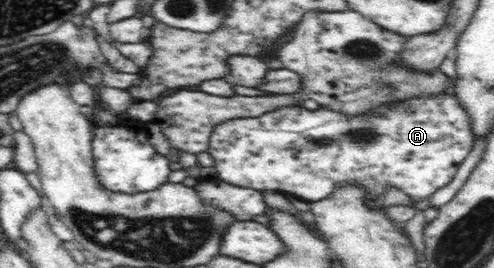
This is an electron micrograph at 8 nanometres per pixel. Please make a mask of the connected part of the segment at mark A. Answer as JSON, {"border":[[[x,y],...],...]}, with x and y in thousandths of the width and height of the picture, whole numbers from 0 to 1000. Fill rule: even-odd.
{"border":[[[905,354],[834,358],[802,407],[769,399],[761,422],[698,429],[668,403],[615,407],[613,392],[567,399],[518,437],[466,440],[457,474],[441,474],[425,578],[437,660],[474,694],[518,713],[575,716],[628,757],[668,739],[694,687],[741,698],[769,728],[777,690],[802,690],[842,750],[911,683],[935,597],[960,549],[955,448],[931,369]]]}

